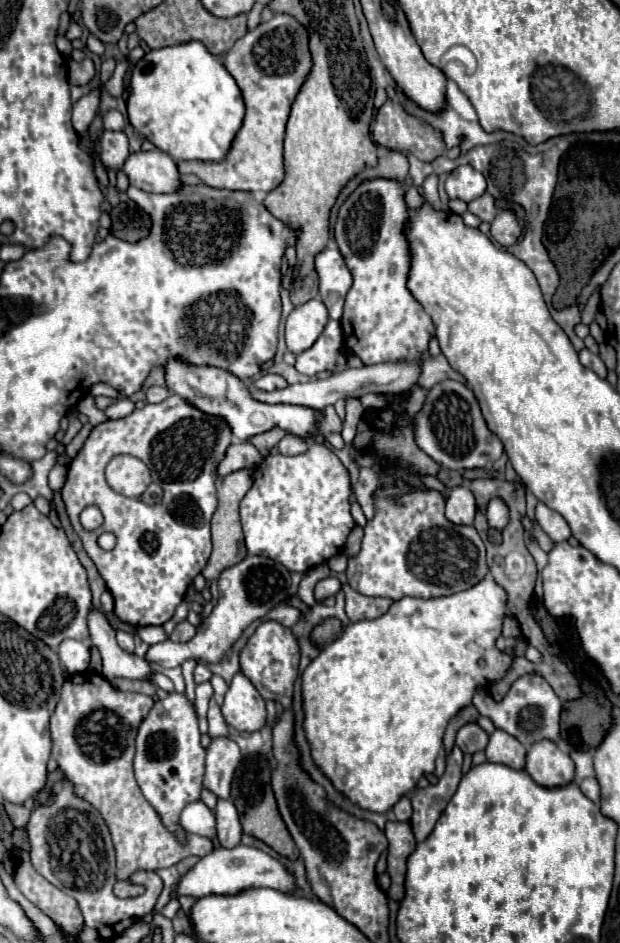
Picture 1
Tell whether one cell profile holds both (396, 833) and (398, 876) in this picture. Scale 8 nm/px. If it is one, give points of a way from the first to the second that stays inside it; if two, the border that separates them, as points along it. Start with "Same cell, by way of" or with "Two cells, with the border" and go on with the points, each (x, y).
Same cell, by way of (399, 855)

